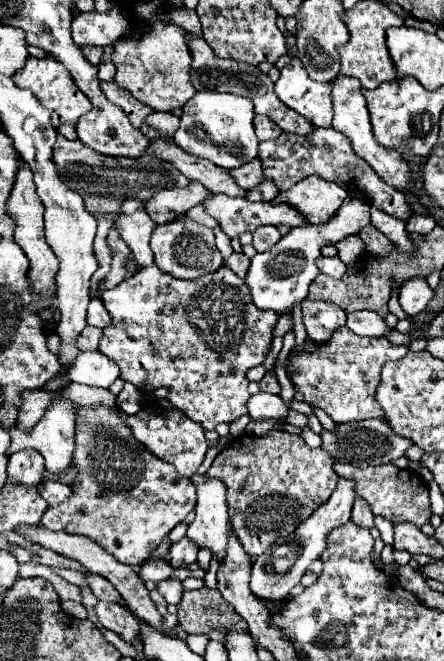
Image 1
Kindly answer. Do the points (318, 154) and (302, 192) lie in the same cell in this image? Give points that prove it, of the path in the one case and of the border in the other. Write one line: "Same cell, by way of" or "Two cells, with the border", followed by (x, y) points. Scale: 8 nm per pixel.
Two cells, with the border (280, 192), (288, 191), (291, 187), (295, 186), (295, 183), (311, 175), (318, 175), (321, 179), (325, 179), (325, 181), (340, 185), (351, 195)

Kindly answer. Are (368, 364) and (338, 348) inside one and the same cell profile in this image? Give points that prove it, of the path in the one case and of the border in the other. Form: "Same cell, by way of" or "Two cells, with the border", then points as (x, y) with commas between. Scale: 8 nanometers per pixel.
Same cell, by way of (356, 352)

